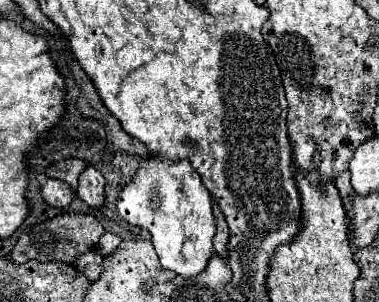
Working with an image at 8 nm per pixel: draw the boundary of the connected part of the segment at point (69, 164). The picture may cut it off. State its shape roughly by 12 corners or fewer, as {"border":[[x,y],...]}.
{"border":[[65,159],[47,167],[51,179],[61,179],[77,189],[79,175],[87,163]]}

